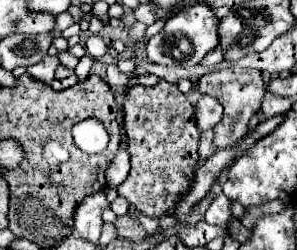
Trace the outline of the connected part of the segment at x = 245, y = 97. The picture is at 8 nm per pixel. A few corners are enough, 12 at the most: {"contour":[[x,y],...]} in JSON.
{"contour":[[229,66],[201,76],[197,88],[223,106],[215,150],[235,146],[261,108],[265,80]]}

